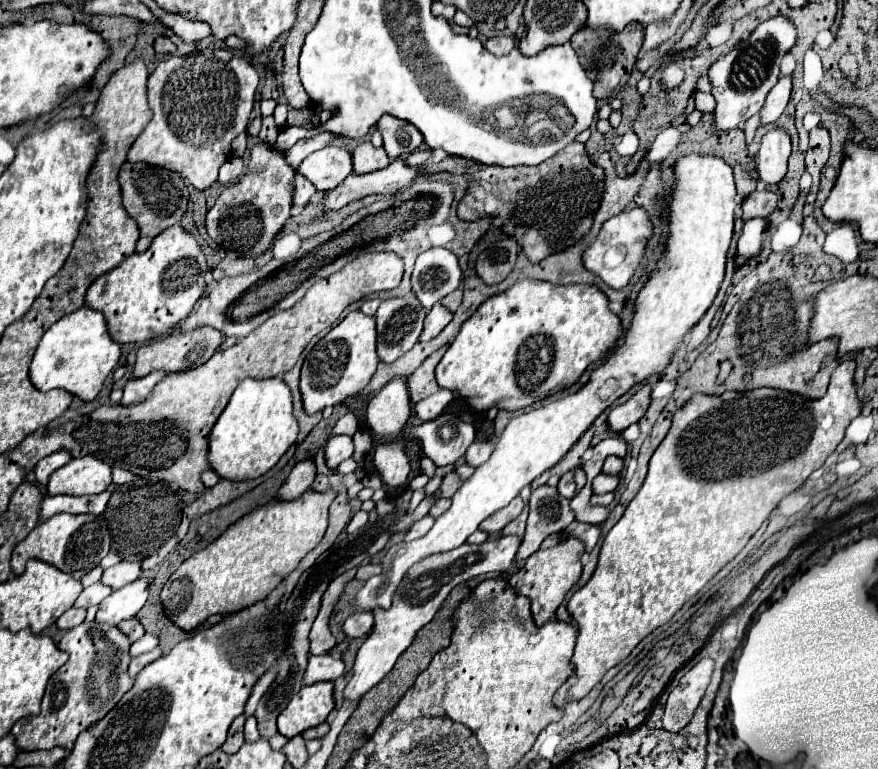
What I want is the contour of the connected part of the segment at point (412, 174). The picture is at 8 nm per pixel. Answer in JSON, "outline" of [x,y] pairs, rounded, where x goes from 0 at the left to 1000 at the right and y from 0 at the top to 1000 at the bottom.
{"outline":[[[456,208],[444,211],[437,221],[424,226],[399,226],[385,244],[369,252],[369,273],[387,273],[390,268],[425,252],[446,254],[466,242],[481,218],[469,218]]]}

